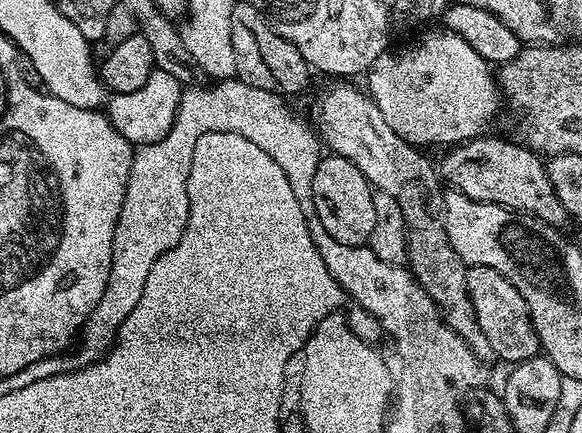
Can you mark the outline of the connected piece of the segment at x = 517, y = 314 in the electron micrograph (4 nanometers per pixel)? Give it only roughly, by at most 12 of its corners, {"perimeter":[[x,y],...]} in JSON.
{"perimeter":[[466,268],[487,343],[510,363],[538,356],[527,303],[499,271]]}

